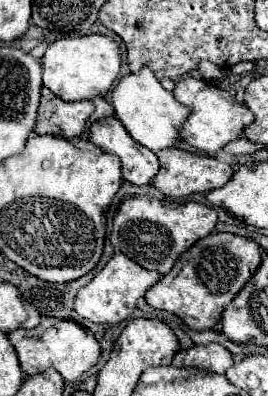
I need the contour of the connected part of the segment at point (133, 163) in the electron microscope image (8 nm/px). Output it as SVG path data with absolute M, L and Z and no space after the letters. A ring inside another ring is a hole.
M116 116L102 118L102 120L94 122L90 126L90 142L96 144L98 148L102 148L104 152L118 156L120 162L122 162L124 180L128 180L132 184L150 184L152 178L158 174L158 158L156 158L156 154L152 150L146 150L146 146L134 142L134 138L130 138L130 134L126 132L126 128L122 126L122 122Z

